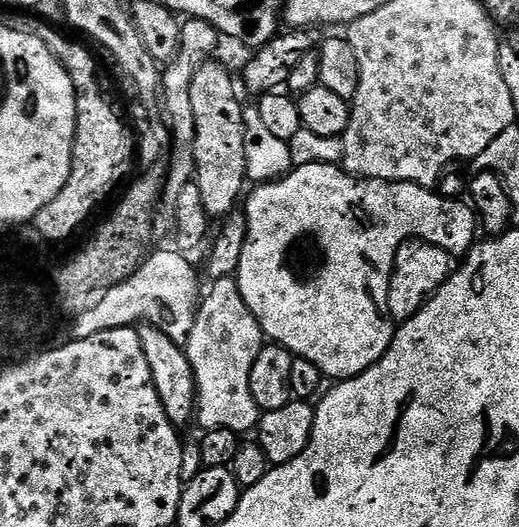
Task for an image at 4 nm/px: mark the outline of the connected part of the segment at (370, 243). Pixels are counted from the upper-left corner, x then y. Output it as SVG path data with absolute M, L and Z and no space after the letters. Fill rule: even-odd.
M313 163L293 167L287 175L275 182L261 183L252 189L247 193L246 203L243 205L245 208L242 208L242 215L246 221L244 230L246 246L242 246L242 262L234 277L236 285L240 288L242 298L246 298L246 306L250 306L254 318L258 318L260 329L271 343L280 344L286 350L290 350L293 357L314 362L314 366L318 366L320 372L325 376L332 376L337 382L362 374L367 368L374 366L390 346L394 323L388 316L387 288L390 286L396 251L404 242L413 237L426 238L428 242L444 248L451 257L463 258L478 240L478 235L476 236L478 219L471 203L460 198L444 199L439 191L423 188L417 184L395 184L389 180L361 180L359 176L348 175L343 167L335 163Z

